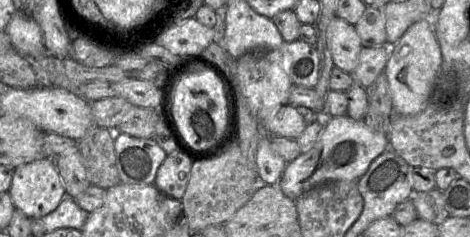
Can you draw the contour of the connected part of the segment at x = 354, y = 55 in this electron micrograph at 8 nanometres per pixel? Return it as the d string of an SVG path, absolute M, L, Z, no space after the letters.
M334 17L327 28L326 37L334 67L352 74L363 48L354 25Z

